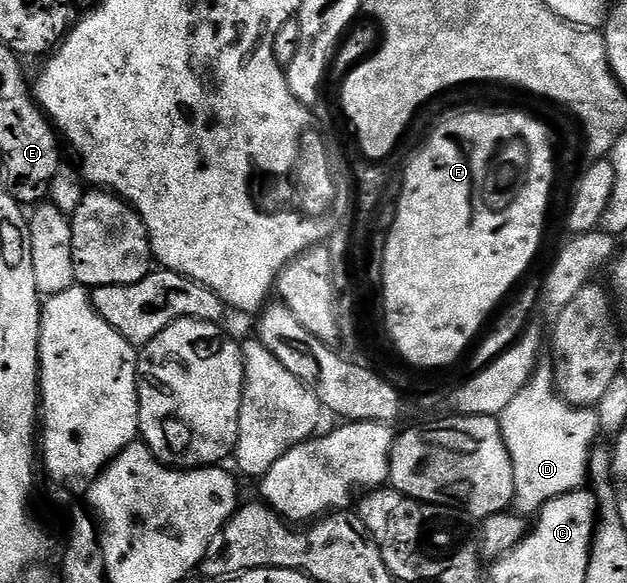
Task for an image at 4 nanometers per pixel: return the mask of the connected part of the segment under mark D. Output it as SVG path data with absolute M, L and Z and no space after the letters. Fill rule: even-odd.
M538 364L516 400L500 416L502 435L514 473L513 509L523 516L537 515L548 500L587 485L590 452L599 437L598 415L585 406L566 402L554 385L553 365Z

